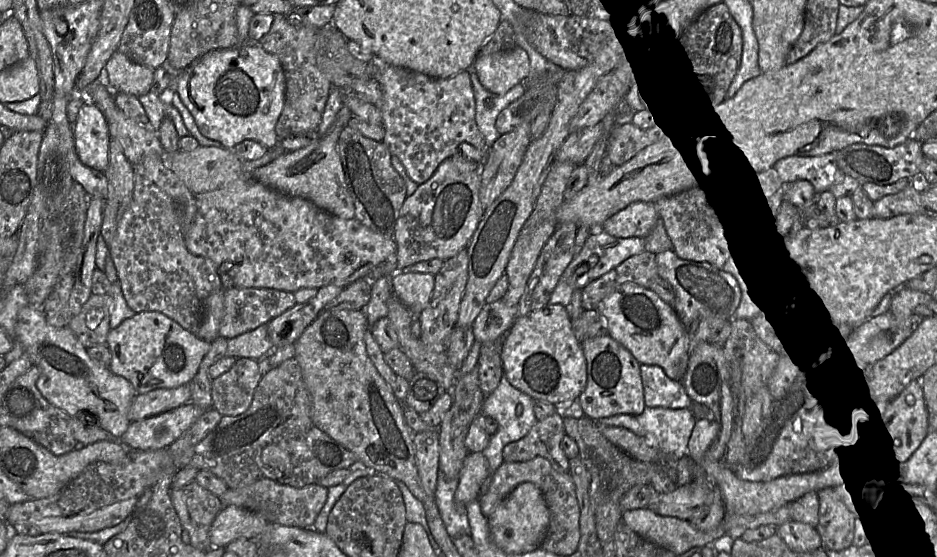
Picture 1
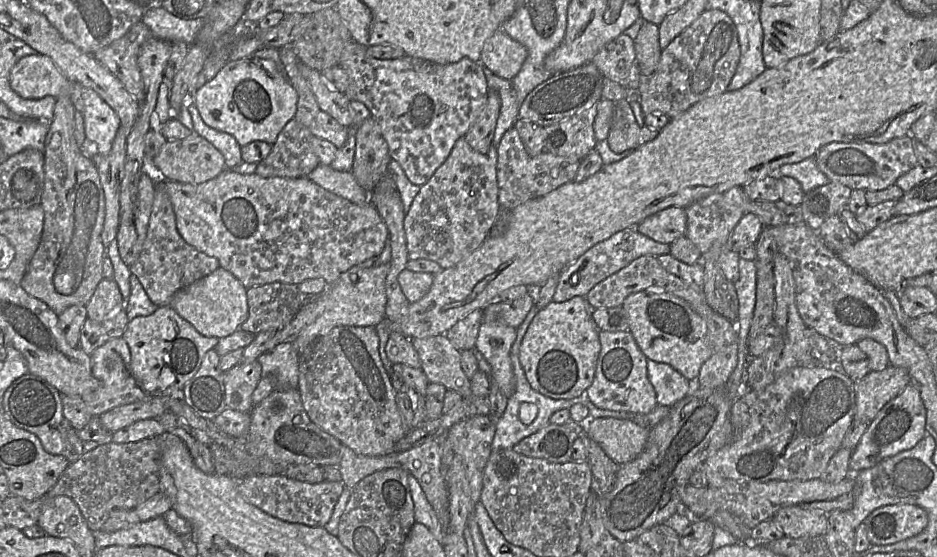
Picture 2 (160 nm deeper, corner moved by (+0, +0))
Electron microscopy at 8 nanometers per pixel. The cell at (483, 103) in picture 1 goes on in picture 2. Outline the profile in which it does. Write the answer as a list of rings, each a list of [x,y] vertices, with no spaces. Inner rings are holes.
[[[482,66],[488,90],[498,93],[500,111],[491,145],[497,147],[506,131],[513,128],[518,119],[519,102],[511,81],[495,76],[485,66]]]

